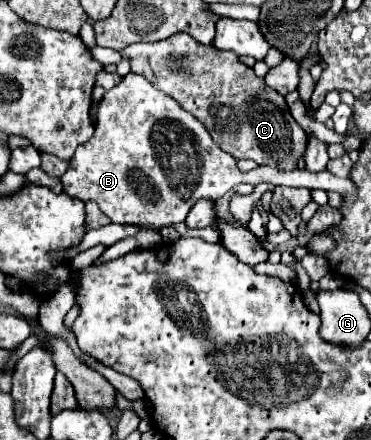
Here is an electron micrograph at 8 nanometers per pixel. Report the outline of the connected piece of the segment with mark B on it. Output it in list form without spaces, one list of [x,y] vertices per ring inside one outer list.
[[[130,72],[124,76],[124,80],[108,90],[104,94],[104,100],[100,102],[98,108],[98,122],[96,122],[96,132],[94,136],[78,146],[70,160],[68,172],[60,178],[64,192],[70,196],[76,196],[82,202],[94,200],[100,210],[114,222],[114,224],[132,224],[140,228],[152,228],[160,230],[166,226],[174,226],[186,220],[190,208],[198,200],[218,200],[222,198],[228,190],[232,190],[236,184],[246,182],[252,186],[258,186],[262,182],[268,184],[282,184],[282,186],[304,186],[308,190],[320,188],[320,190],[334,190],[338,194],[354,192],[354,186],[348,178],[338,178],[332,176],[328,170],[322,172],[310,172],[310,170],[278,170],[270,166],[258,166],[254,172],[240,172],[236,166],[236,160],[220,150],[216,142],[212,142],[208,130],[192,116],[188,114],[182,106],[176,104],[168,94],[160,92],[144,76],[138,76]]]

